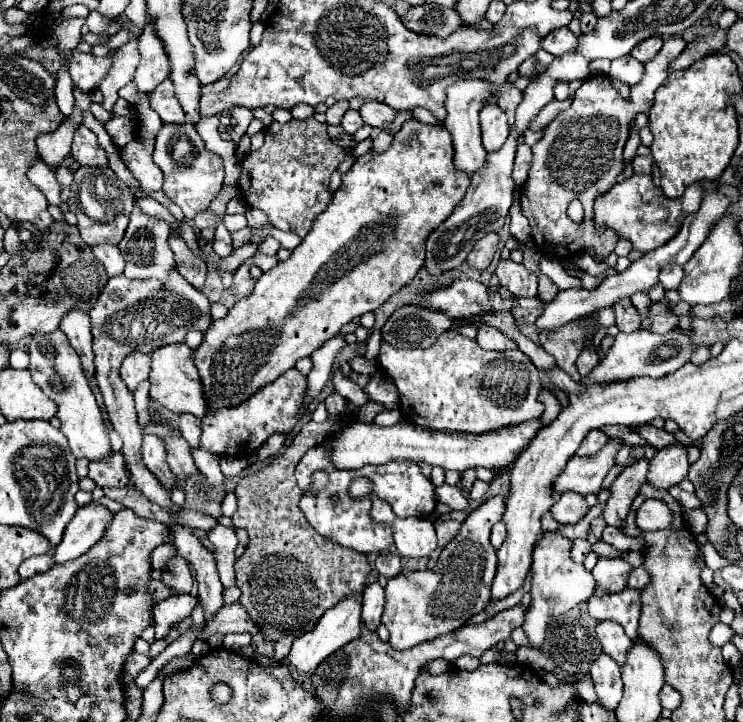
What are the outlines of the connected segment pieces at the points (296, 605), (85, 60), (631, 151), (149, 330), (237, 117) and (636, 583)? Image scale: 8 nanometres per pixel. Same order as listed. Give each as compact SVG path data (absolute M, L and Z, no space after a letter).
M329 417L325 423L309 421L299 429L283 455L259 471L245 473L235 487L239 509L231 519L235 527L249 531L249 545L235 561L237 587L241 589L239 603L269 641L291 633L299 637L303 635L303 627L305 631L313 629L319 617L337 601L347 595L359 595L371 571L367 555L319 535L299 509L301 489L295 483L295 467L307 449L319 445L339 427L339 417Z
M75 49L69 63L69 73L73 77L73 83L81 91L89 93L107 75L109 67L111 67L109 57L93 57L87 53L79 53L79 49Z
M631 126L630 136L625 144L624 152L623 152L625 165L627 164L627 162L634 159L634 157L636 156L637 148L640 144L641 144L641 141L640 141L639 135L636 131L634 131L633 126Z
M171 271L167 277L167 283L159 283L159 279L127 279L125 275L115 275L107 281L103 293L99 295L97 303L91 309L91 329L93 329L93 353L95 353L95 367L97 367L97 385L103 393L105 407L109 413L109 419L123 439L121 453L125 455L125 461L131 471L133 485L149 497L157 505L175 507L171 501L169 491L147 471L147 467L141 461L141 441L143 441L143 429L137 423L133 393L127 391L125 383L119 377L119 367L123 359L131 351L139 353L153 353L159 347L165 347L169 343L183 343L185 335L189 331L207 331L211 319L211 301L207 295L203 295L199 289L191 287L177 271Z
M235 107L231 112L231 117L235 120L235 128L231 132L231 138L238 145L239 140L246 133L247 128L254 118L251 110L245 107Z
M633 569L631 571L631 577L629 577L629 587L633 587L633 589L639 589L641 591L641 587L647 587L647 581L649 581L649 577L647 577L647 569Z

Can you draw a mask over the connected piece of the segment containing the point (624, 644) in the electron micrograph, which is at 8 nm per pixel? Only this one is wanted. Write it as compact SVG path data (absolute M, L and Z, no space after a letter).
M601 621L597 625L597 637L603 645L603 653L611 655L619 665L623 665L627 659L627 651L633 647L633 641L627 639L623 627L615 621Z

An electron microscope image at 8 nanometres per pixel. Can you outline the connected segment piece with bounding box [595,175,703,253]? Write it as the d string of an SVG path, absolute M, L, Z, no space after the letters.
M633 175L615 183L615 187L611 187L605 195L595 199L595 223L599 227L607 225L615 229L619 237L629 239L635 249L647 253L667 243L667 239L673 239L679 233L683 219L695 213L701 207L701 201L703 189L699 183L693 183L689 187L689 195L683 195L681 199L669 199L653 183L651 175Z

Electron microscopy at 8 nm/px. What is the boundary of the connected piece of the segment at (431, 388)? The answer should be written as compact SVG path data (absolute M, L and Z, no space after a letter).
M445 331L435 345L427 349L395 349L381 341L379 367L393 379L399 391L399 409L405 421L433 431L487 433L493 429L519 425L543 415L543 403L537 399L541 387L539 369L531 359L513 351L485 351L475 339L459 331Z

